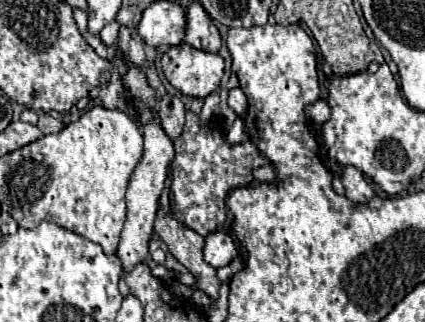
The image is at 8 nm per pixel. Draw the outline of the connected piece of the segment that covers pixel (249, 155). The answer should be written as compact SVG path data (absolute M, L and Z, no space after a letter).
M186 111L186 123L180 137L174 139L176 157L172 163L172 183L170 183L170 213L186 229L194 229L202 237L216 231L226 223L228 207L226 197L236 187L246 187L254 183L254 169L268 165L270 161L258 151L258 147L248 139L244 143L230 145L224 133L222 121L214 119L206 125L200 123L198 113Z

